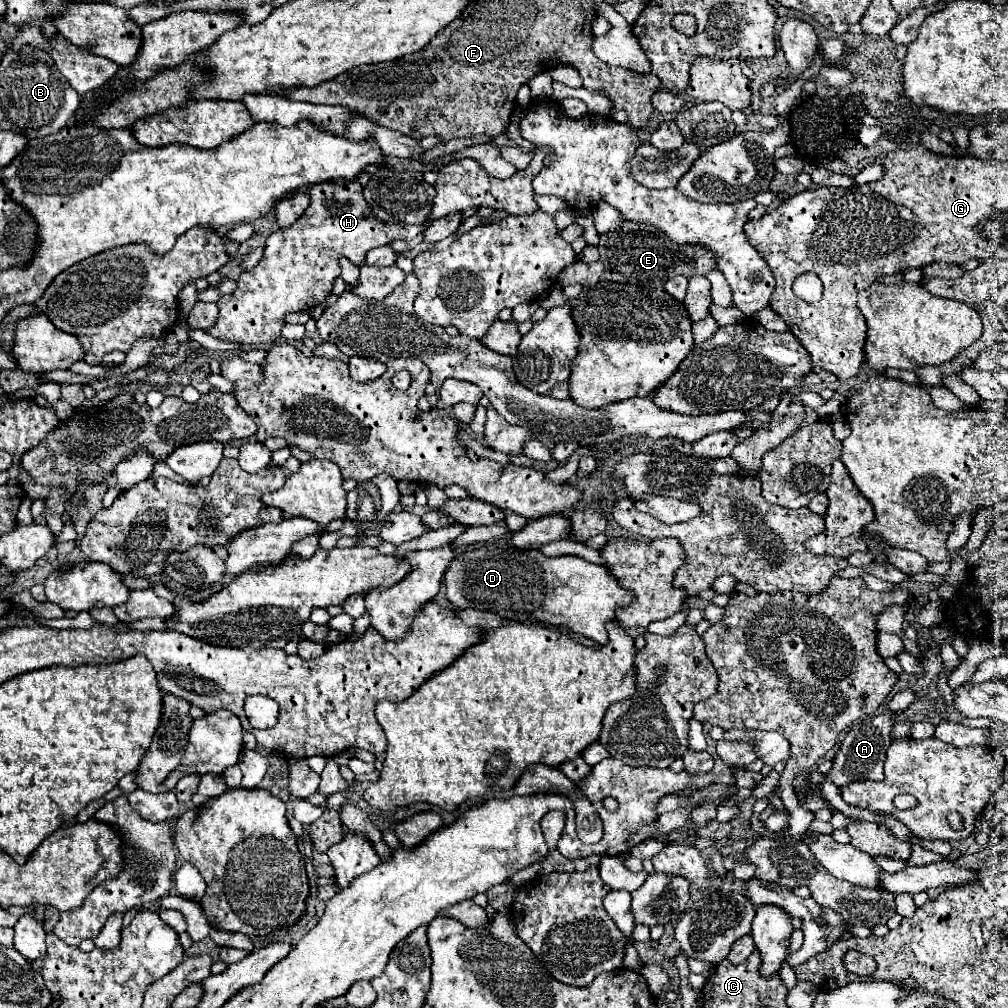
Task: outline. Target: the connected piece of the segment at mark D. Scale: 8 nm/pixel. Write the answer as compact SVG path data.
M480 542L462 550L460 556L450 562L444 574L444 590L448 602L454 608L476 608L494 612L502 618L518 618L524 622L542 620L554 626L568 626L570 630L584 634L586 638L592 638L600 644L608 642L604 624L608 620L614 620L614 610L634 600L634 594L620 588L616 578L610 576L610 572L600 564L592 564L570 554L548 558L546 554L542 554L542 550L520 550L514 546L498 546L494 542Z

